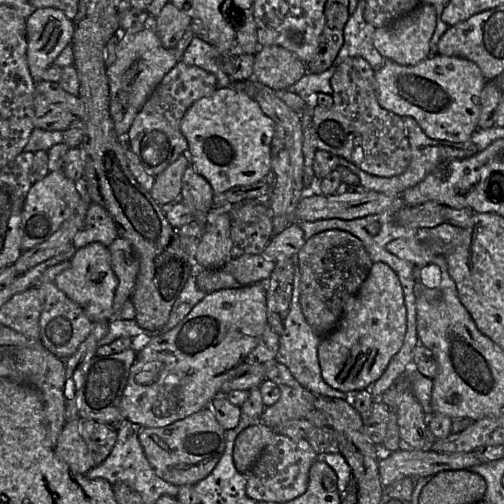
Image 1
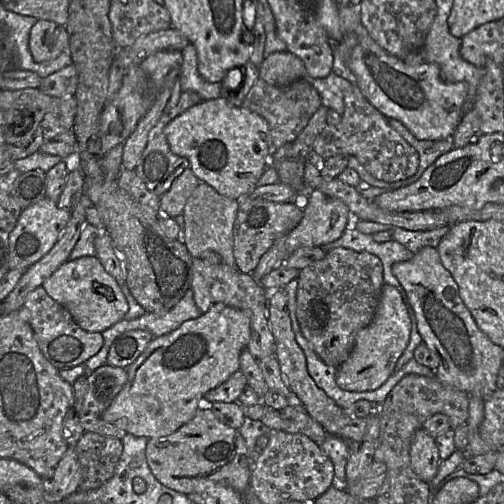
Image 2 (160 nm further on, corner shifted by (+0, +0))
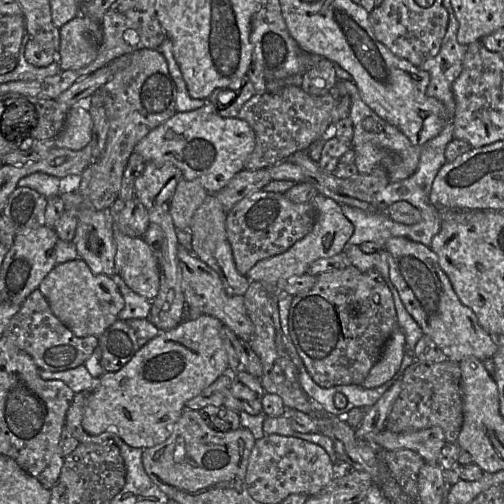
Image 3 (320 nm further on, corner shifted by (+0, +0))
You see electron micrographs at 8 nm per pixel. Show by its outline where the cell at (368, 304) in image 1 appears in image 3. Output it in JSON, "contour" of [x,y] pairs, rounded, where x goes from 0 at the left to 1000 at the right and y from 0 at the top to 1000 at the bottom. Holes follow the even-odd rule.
{"contour":[[[790,649],[764,681],[756,706],[718,760],[722,770],[748,770],[772,758],[790,740],[806,702],[806,671]]]}

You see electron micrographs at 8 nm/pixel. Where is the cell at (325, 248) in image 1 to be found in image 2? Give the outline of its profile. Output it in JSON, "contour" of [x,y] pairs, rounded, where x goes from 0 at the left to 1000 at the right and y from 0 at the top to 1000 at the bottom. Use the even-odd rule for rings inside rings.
{"contour":[[[669,490],[645,512],[597,534],[589,550],[587,631],[603,669],[629,706],[653,726],[671,730],[694,704],[714,655],[730,647],[744,625],[760,565],[760,524],[730,500]]]}

